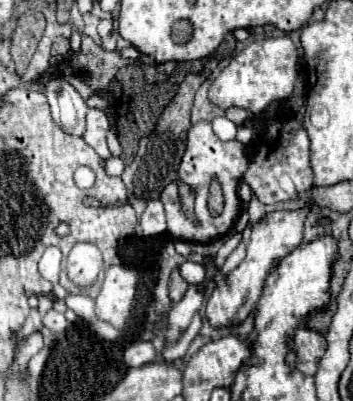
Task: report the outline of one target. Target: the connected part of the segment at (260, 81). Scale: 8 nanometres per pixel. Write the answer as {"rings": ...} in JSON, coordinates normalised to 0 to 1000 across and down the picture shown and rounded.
{"rings":[[[816,90],[714,105],[674,140],[663,140],[663,150],[618,185],[618,195],[595,214],[589,239],[629,274],[669,264],[714,284],[737,284],[765,254],[805,249],[827,234],[844,190],[839,155],[844,155],[844,125]]]}

